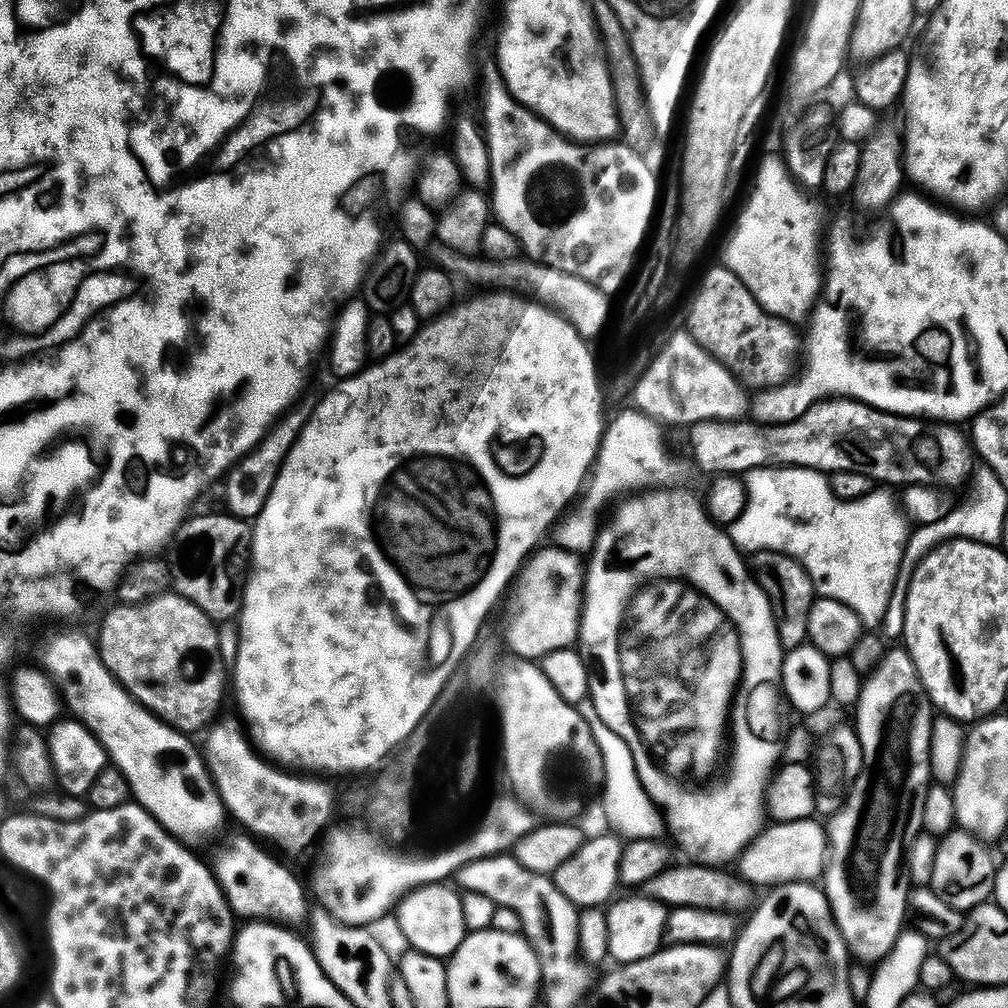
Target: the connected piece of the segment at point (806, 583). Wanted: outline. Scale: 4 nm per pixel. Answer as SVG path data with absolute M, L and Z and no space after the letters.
M763 550L751 557L750 571L756 580L756 585L766 594L770 602L781 646L785 650L801 648L808 640L810 610L818 599L810 574L797 560L790 558L786 553Z

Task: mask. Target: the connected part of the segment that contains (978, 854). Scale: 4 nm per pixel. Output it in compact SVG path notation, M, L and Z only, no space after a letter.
M953 830L939 841L934 858L934 874L930 888L938 899L954 911L967 914L980 904L989 903L996 890L998 860L992 857L987 843L963 830Z

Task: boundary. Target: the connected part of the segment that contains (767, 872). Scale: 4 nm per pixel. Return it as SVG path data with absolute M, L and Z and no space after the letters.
M815 819L799 820L793 824L773 823L765 827L760 835L756 837L739 857L739 875L753 886L768 884L767 886L779 886L782 884L795 884L797 882L816 882L823 877L826 865L830 859L830 837L823 823L816 824Z

